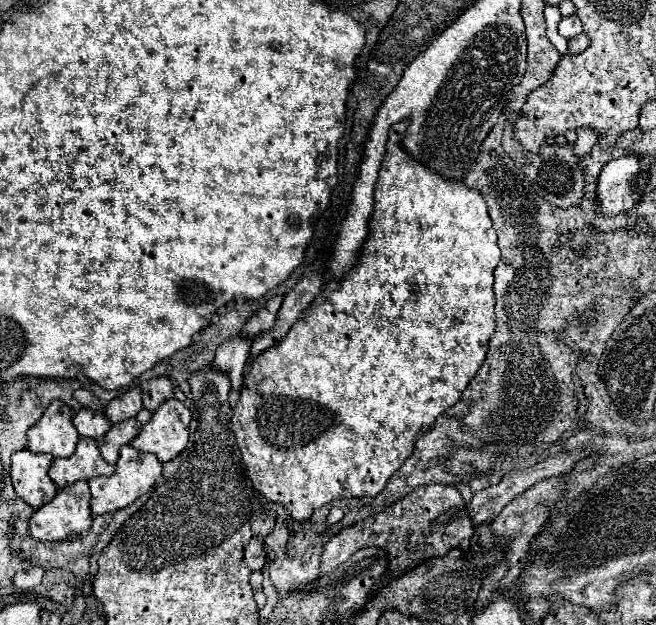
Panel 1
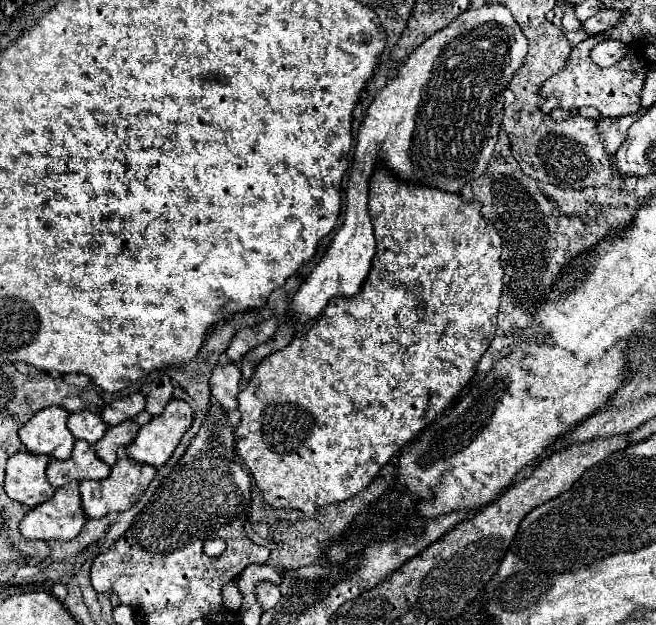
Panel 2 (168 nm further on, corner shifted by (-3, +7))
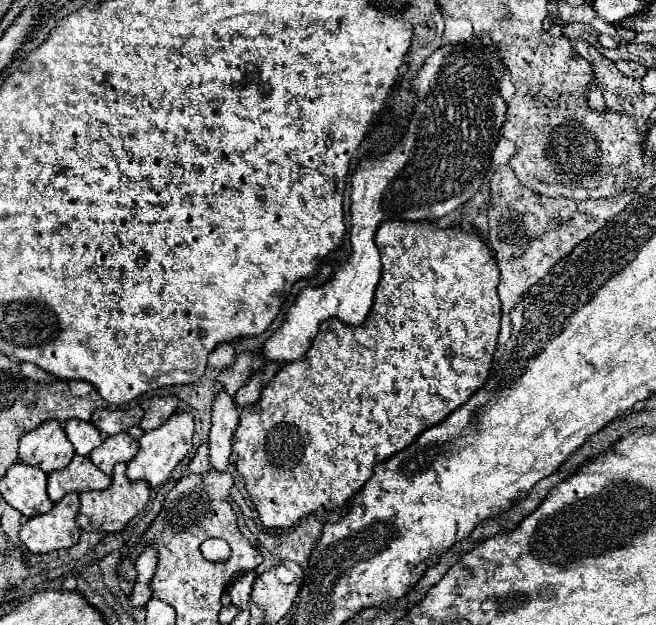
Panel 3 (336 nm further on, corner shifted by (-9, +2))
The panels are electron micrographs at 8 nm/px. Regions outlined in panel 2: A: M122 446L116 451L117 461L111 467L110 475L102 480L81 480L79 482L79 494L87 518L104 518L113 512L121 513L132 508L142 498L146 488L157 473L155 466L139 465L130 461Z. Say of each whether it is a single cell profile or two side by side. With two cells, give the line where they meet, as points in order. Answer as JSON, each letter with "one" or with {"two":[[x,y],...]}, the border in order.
{"A":"one"}

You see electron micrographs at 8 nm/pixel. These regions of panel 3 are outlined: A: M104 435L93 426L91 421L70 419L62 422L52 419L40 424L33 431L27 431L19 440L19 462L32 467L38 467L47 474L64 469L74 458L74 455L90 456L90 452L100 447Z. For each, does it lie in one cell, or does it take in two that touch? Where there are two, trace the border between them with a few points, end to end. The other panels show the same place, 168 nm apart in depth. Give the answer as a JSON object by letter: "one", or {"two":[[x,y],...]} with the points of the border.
{"A":{"two":[[63,424],[64,434],[73,446],[75,453]]}}

